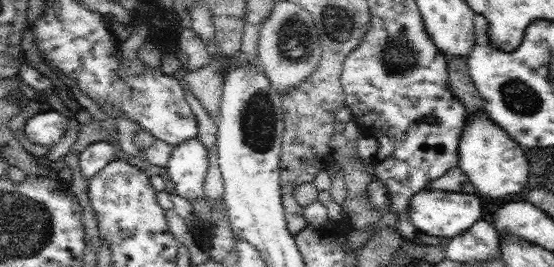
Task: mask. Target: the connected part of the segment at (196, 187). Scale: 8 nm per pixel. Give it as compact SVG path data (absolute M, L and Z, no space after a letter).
M196 137L174 147L166 166L167 177L172 180L181 198L195 204L205 196L203 184L208 165L207 149Z

